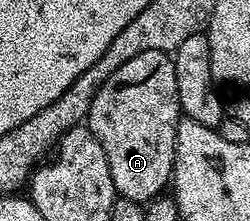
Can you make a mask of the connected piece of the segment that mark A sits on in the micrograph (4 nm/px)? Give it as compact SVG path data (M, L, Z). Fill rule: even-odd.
M158 50L139 52L132 60L127 60L119 72L112 74L99 88L89 109L87 128L103 144L107 152L107 164L111 168L111 180L120 197L148 204L162 197L161 190L170 185L173 176L173 161L177 147L177 125L182 120L179 104L179 88L175 84L175 64L169 54Z

